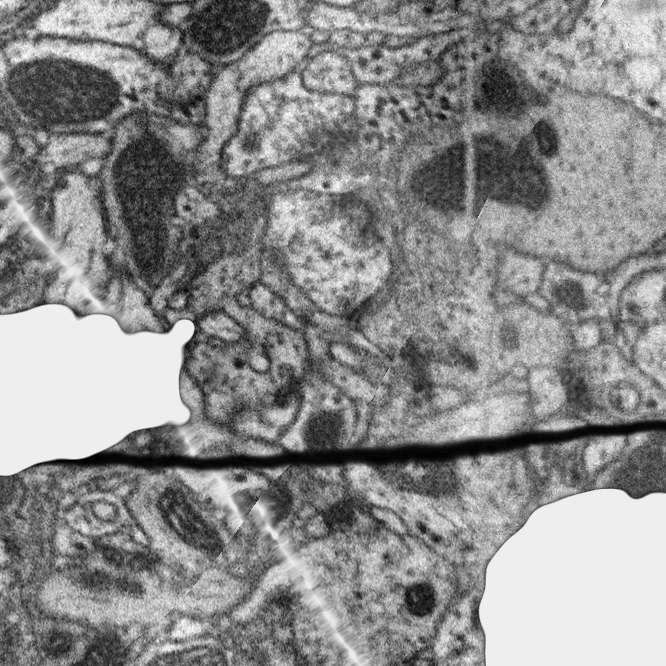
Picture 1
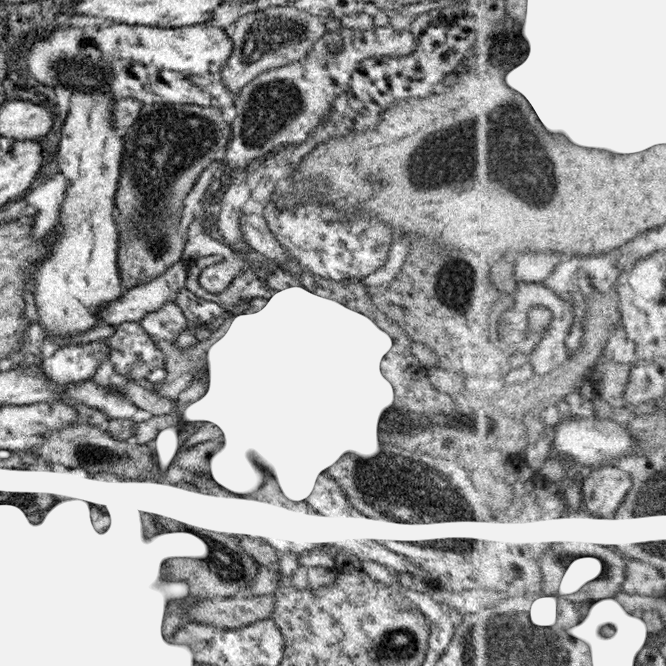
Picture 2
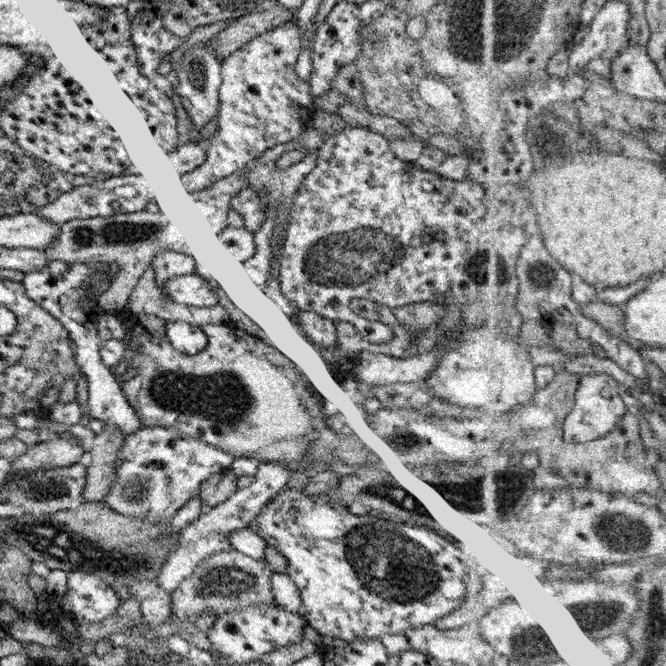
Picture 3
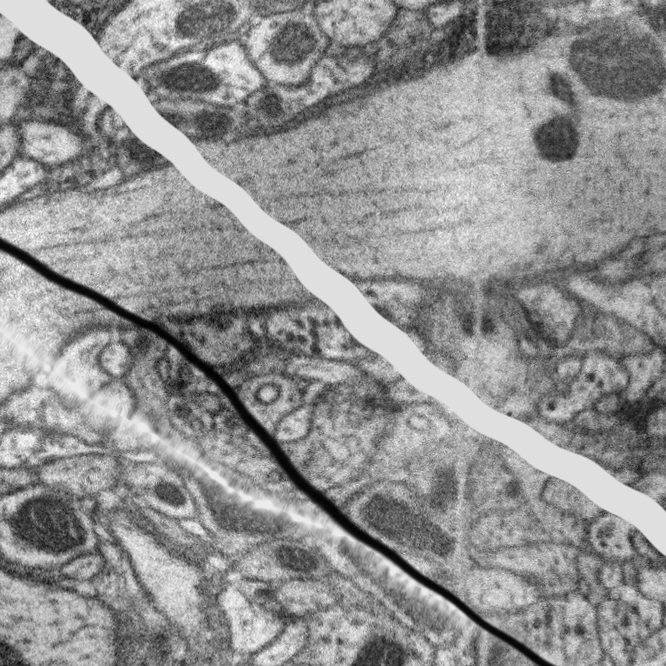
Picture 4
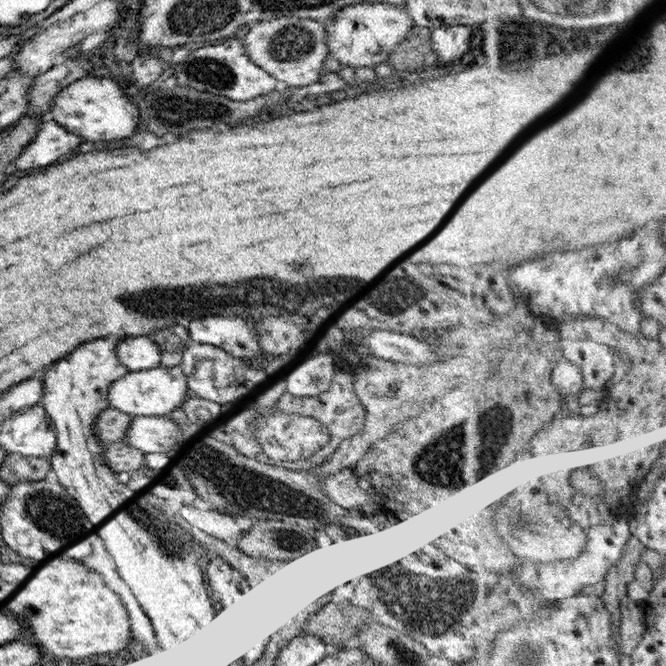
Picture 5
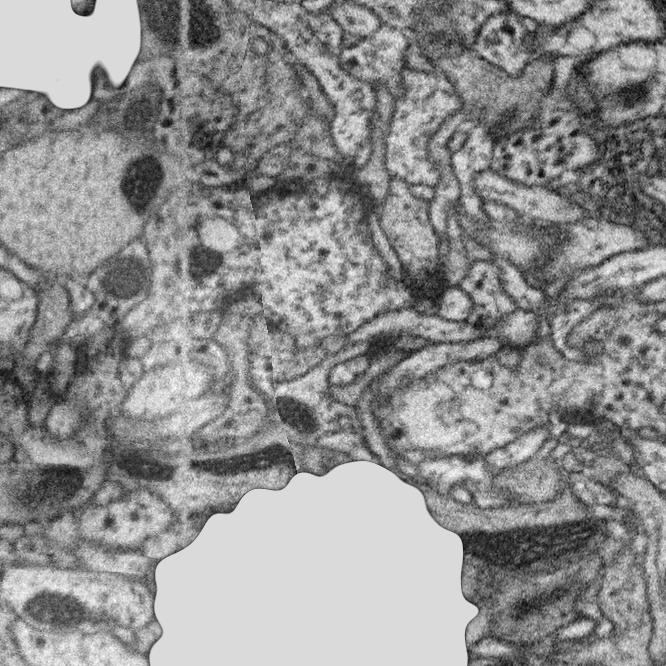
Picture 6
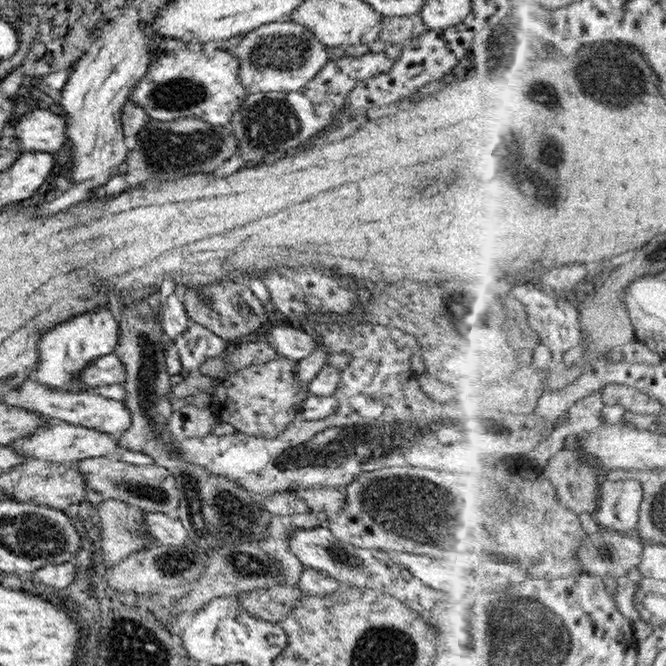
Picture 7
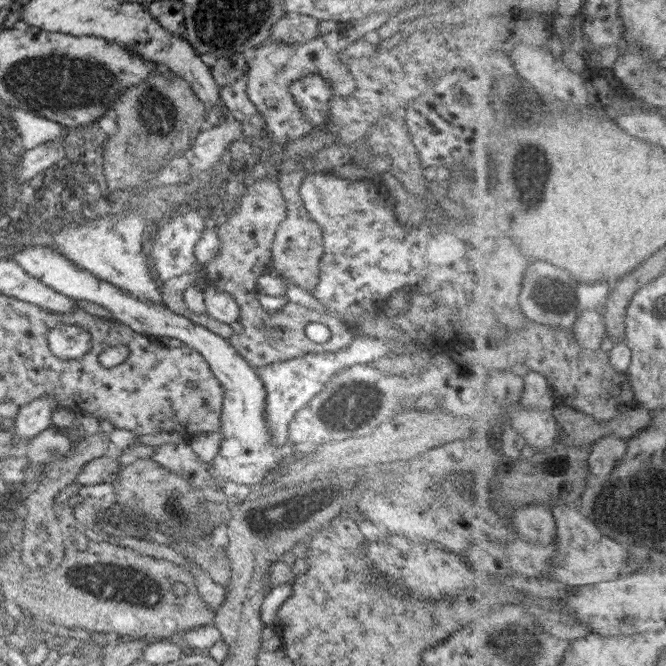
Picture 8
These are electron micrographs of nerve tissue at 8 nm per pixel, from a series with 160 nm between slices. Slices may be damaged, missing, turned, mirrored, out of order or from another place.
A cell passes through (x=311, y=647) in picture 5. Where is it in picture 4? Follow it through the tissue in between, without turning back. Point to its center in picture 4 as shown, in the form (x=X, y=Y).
(x=294, y=637)

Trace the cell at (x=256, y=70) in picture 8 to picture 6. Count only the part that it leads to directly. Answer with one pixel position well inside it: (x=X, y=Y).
(x=379, y=58)

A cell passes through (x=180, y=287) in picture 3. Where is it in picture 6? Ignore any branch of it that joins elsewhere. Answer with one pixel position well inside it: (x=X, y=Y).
(x=454, y=305)

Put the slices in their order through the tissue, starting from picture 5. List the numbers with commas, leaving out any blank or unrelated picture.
5, 4, 7, 2, 1, 8, 6, 3

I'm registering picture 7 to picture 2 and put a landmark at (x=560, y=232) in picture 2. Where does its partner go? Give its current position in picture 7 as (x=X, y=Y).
(x=560, y=243)

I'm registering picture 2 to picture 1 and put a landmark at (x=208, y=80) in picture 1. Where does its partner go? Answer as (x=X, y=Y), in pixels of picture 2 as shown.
(x=220, y=56)

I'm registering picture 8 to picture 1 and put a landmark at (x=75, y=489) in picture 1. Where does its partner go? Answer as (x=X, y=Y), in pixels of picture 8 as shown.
(x=78, y=491)

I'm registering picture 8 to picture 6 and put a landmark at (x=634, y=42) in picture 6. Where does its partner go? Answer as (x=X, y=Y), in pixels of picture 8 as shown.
(x=31, y=30)

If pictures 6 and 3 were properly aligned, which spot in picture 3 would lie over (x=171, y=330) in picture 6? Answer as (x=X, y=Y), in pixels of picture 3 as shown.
(x=505, y=333)

